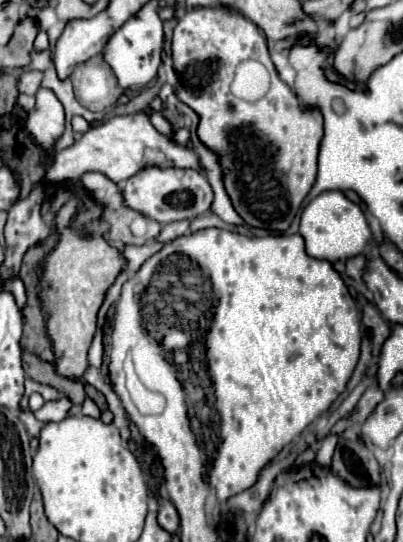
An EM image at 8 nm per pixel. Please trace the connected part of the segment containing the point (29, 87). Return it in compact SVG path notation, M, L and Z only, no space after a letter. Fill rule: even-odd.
M26 72L18 78L18 88L22 94L30 94L34 96L36 90L40 88L40 80L42 80L42 74L40 72Z

